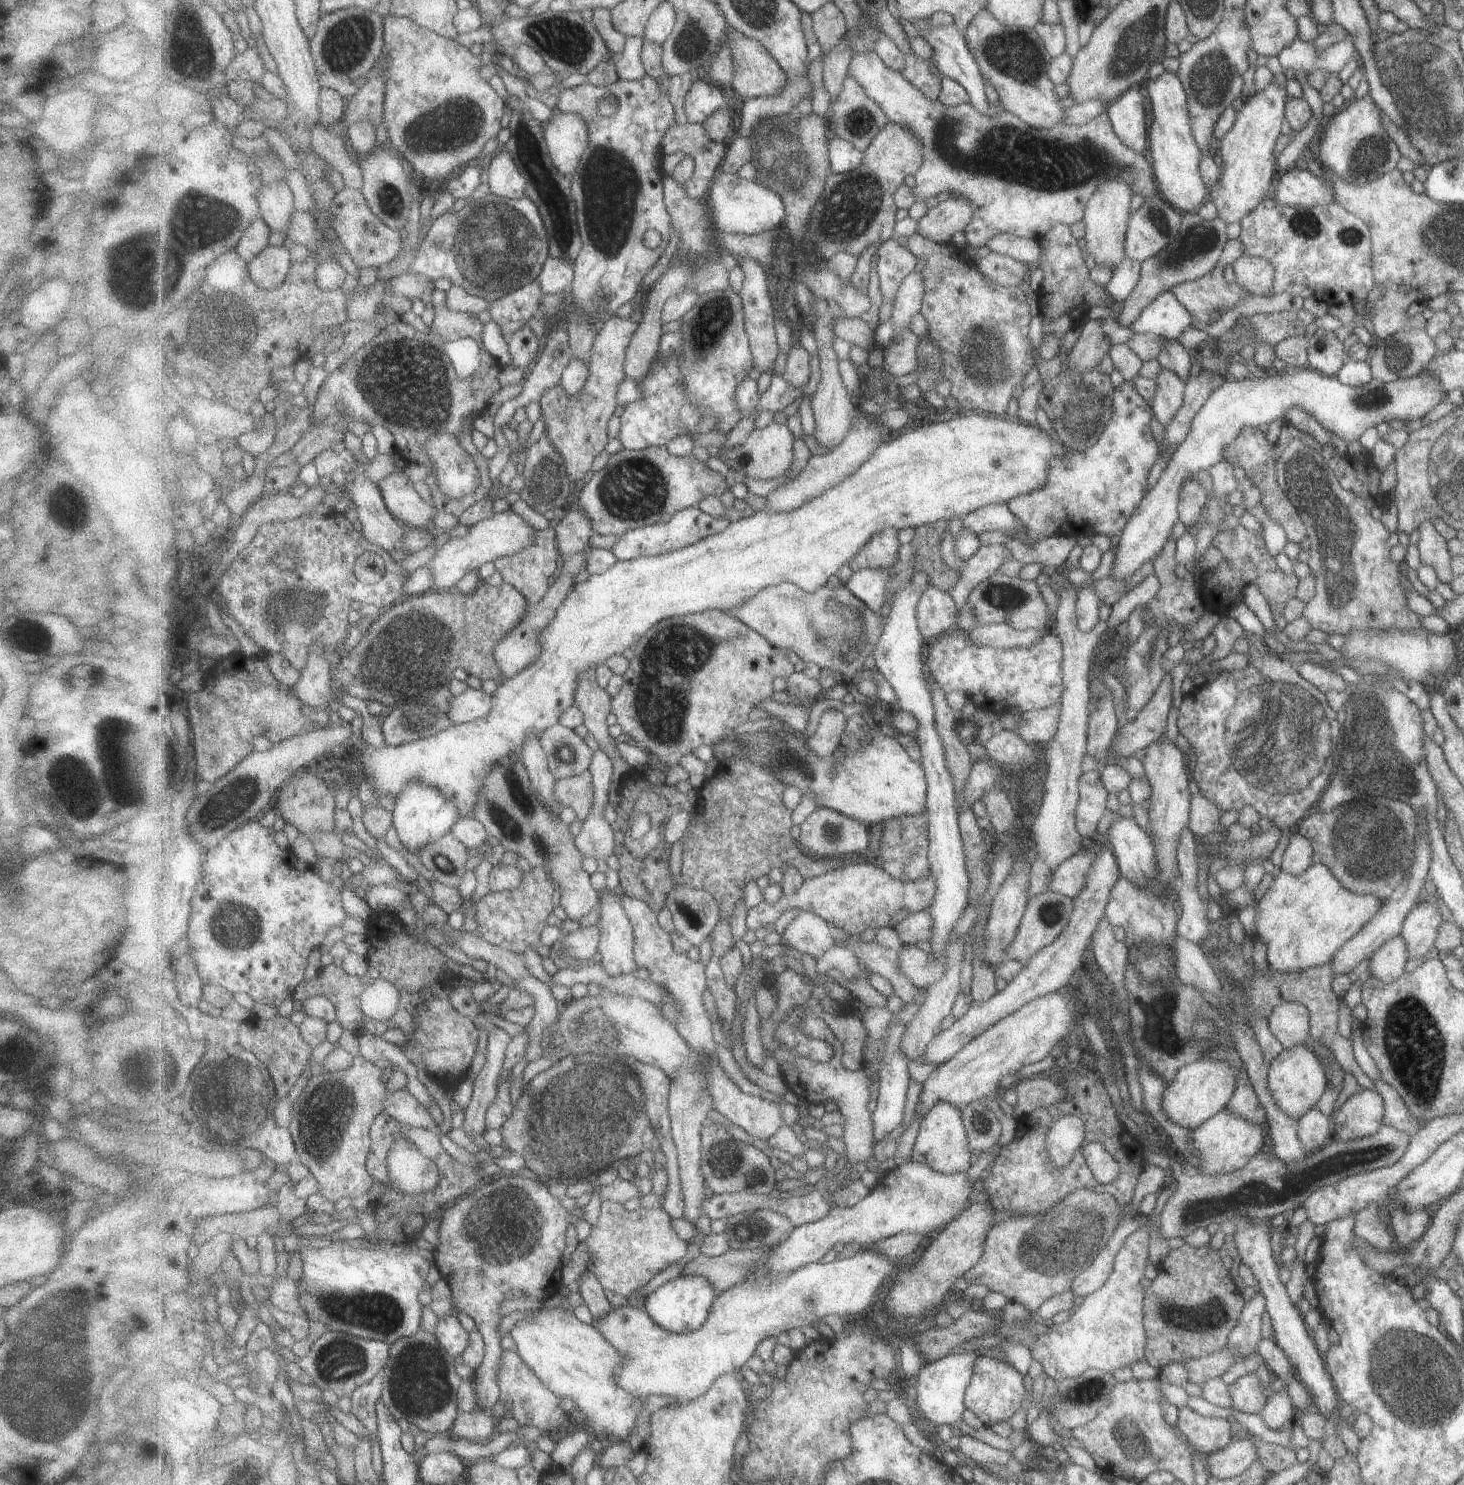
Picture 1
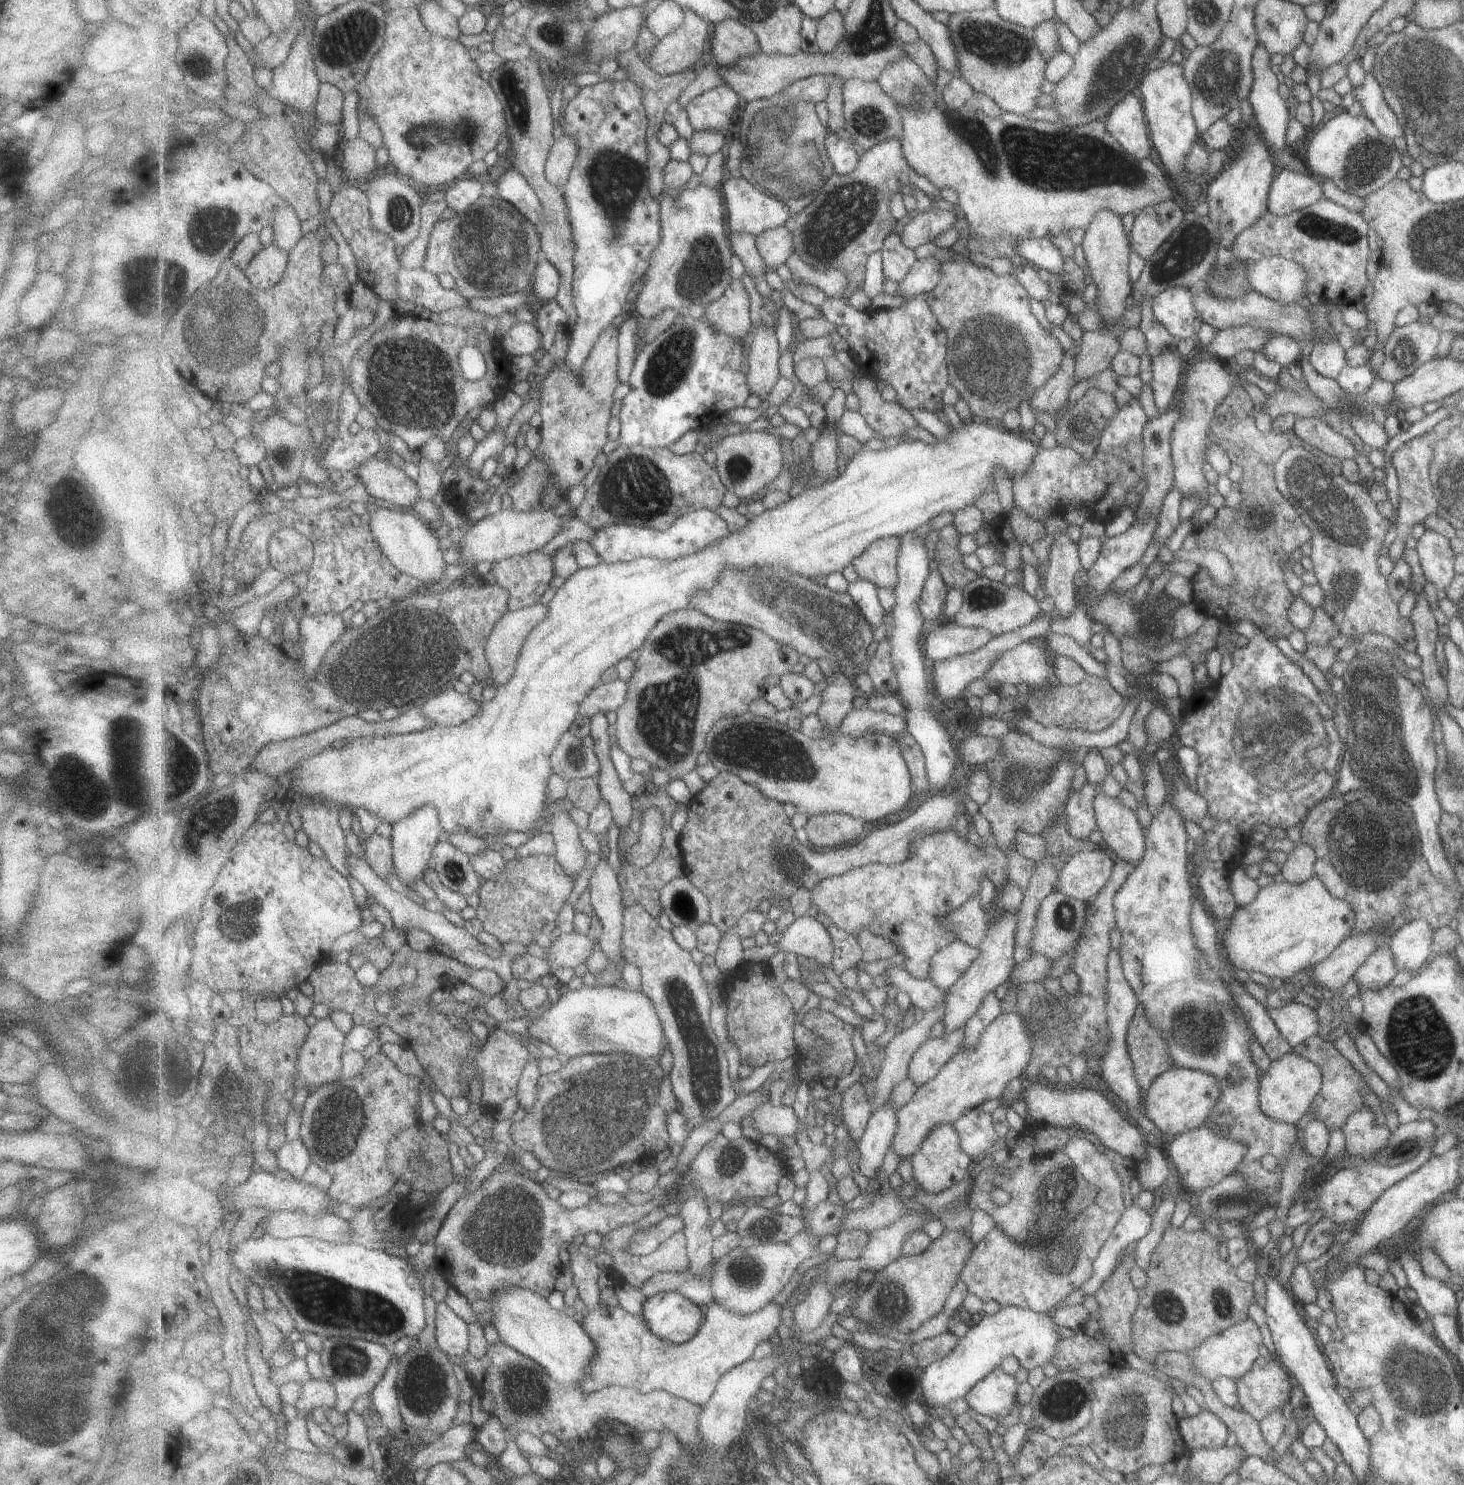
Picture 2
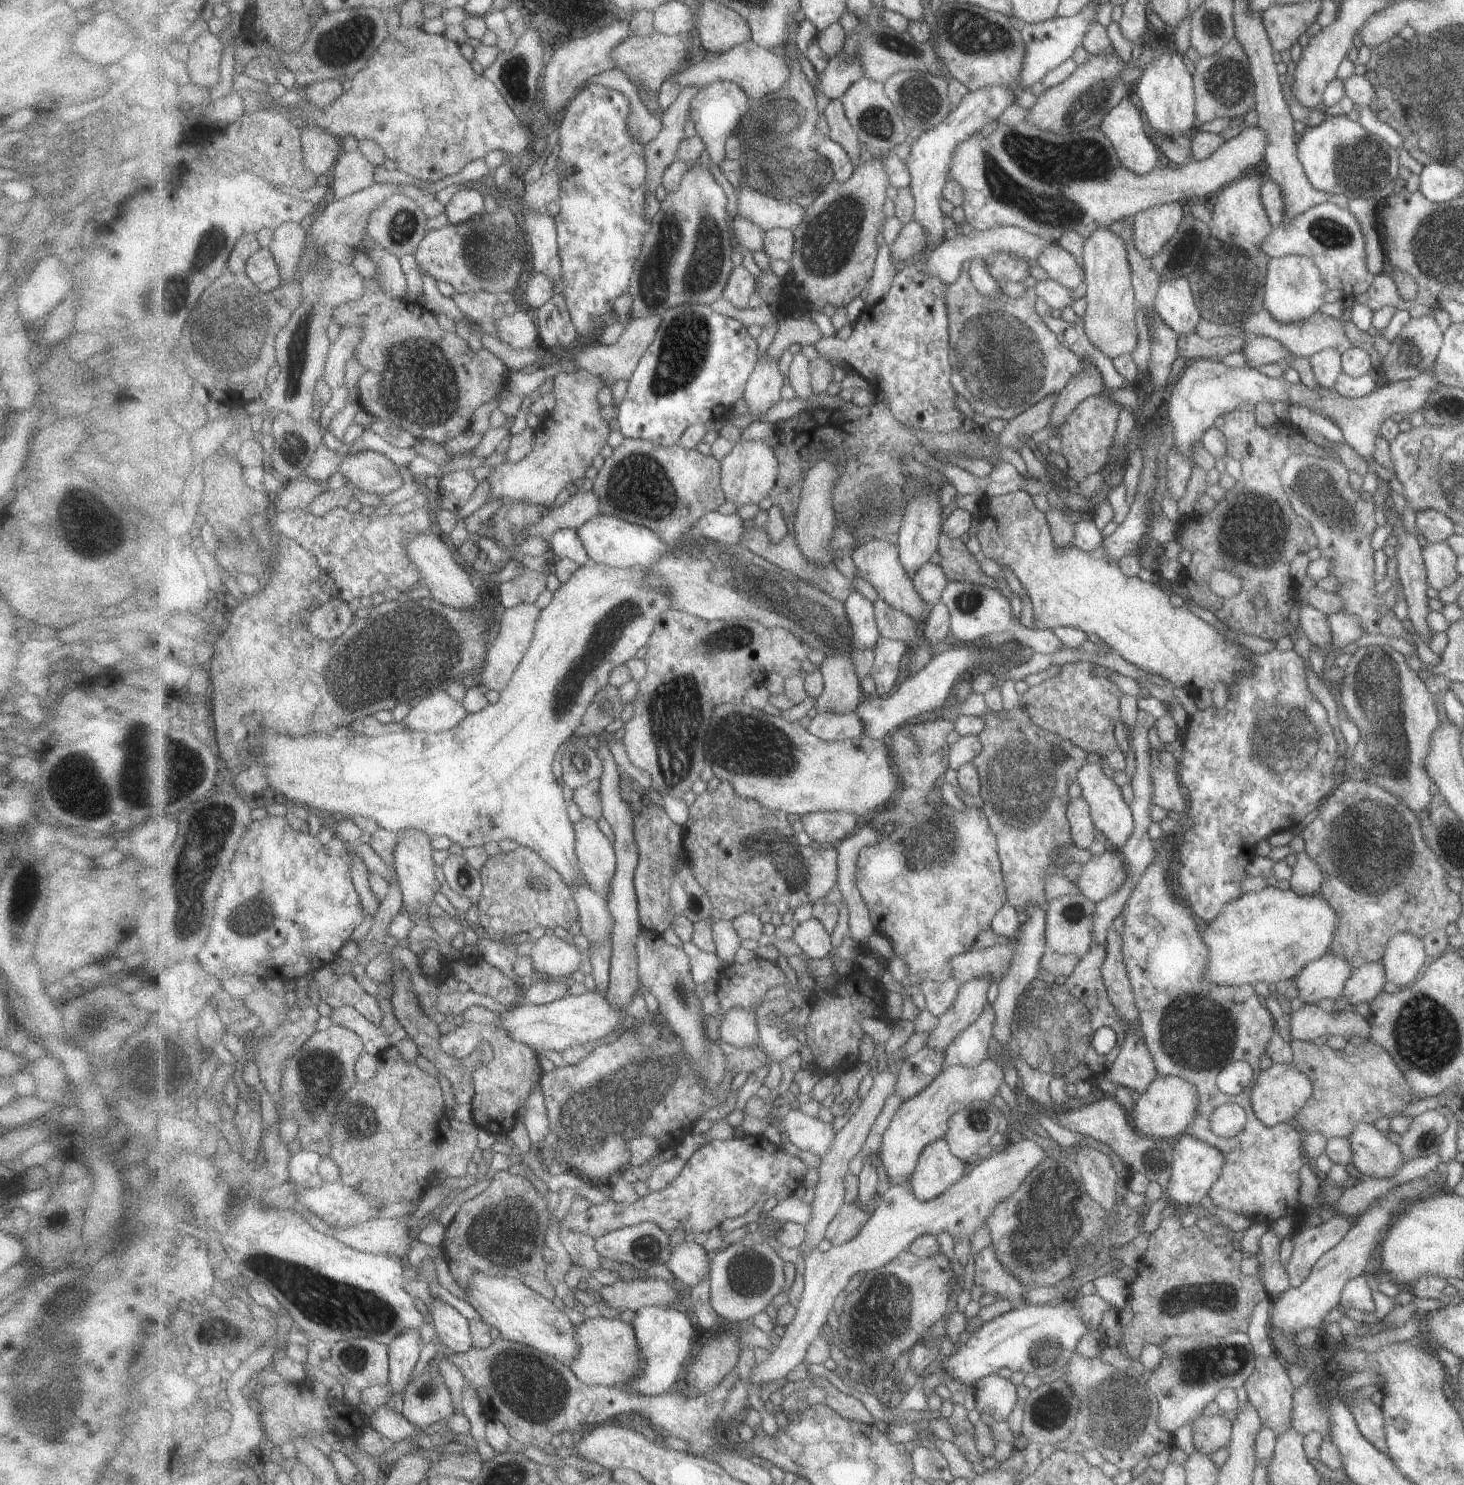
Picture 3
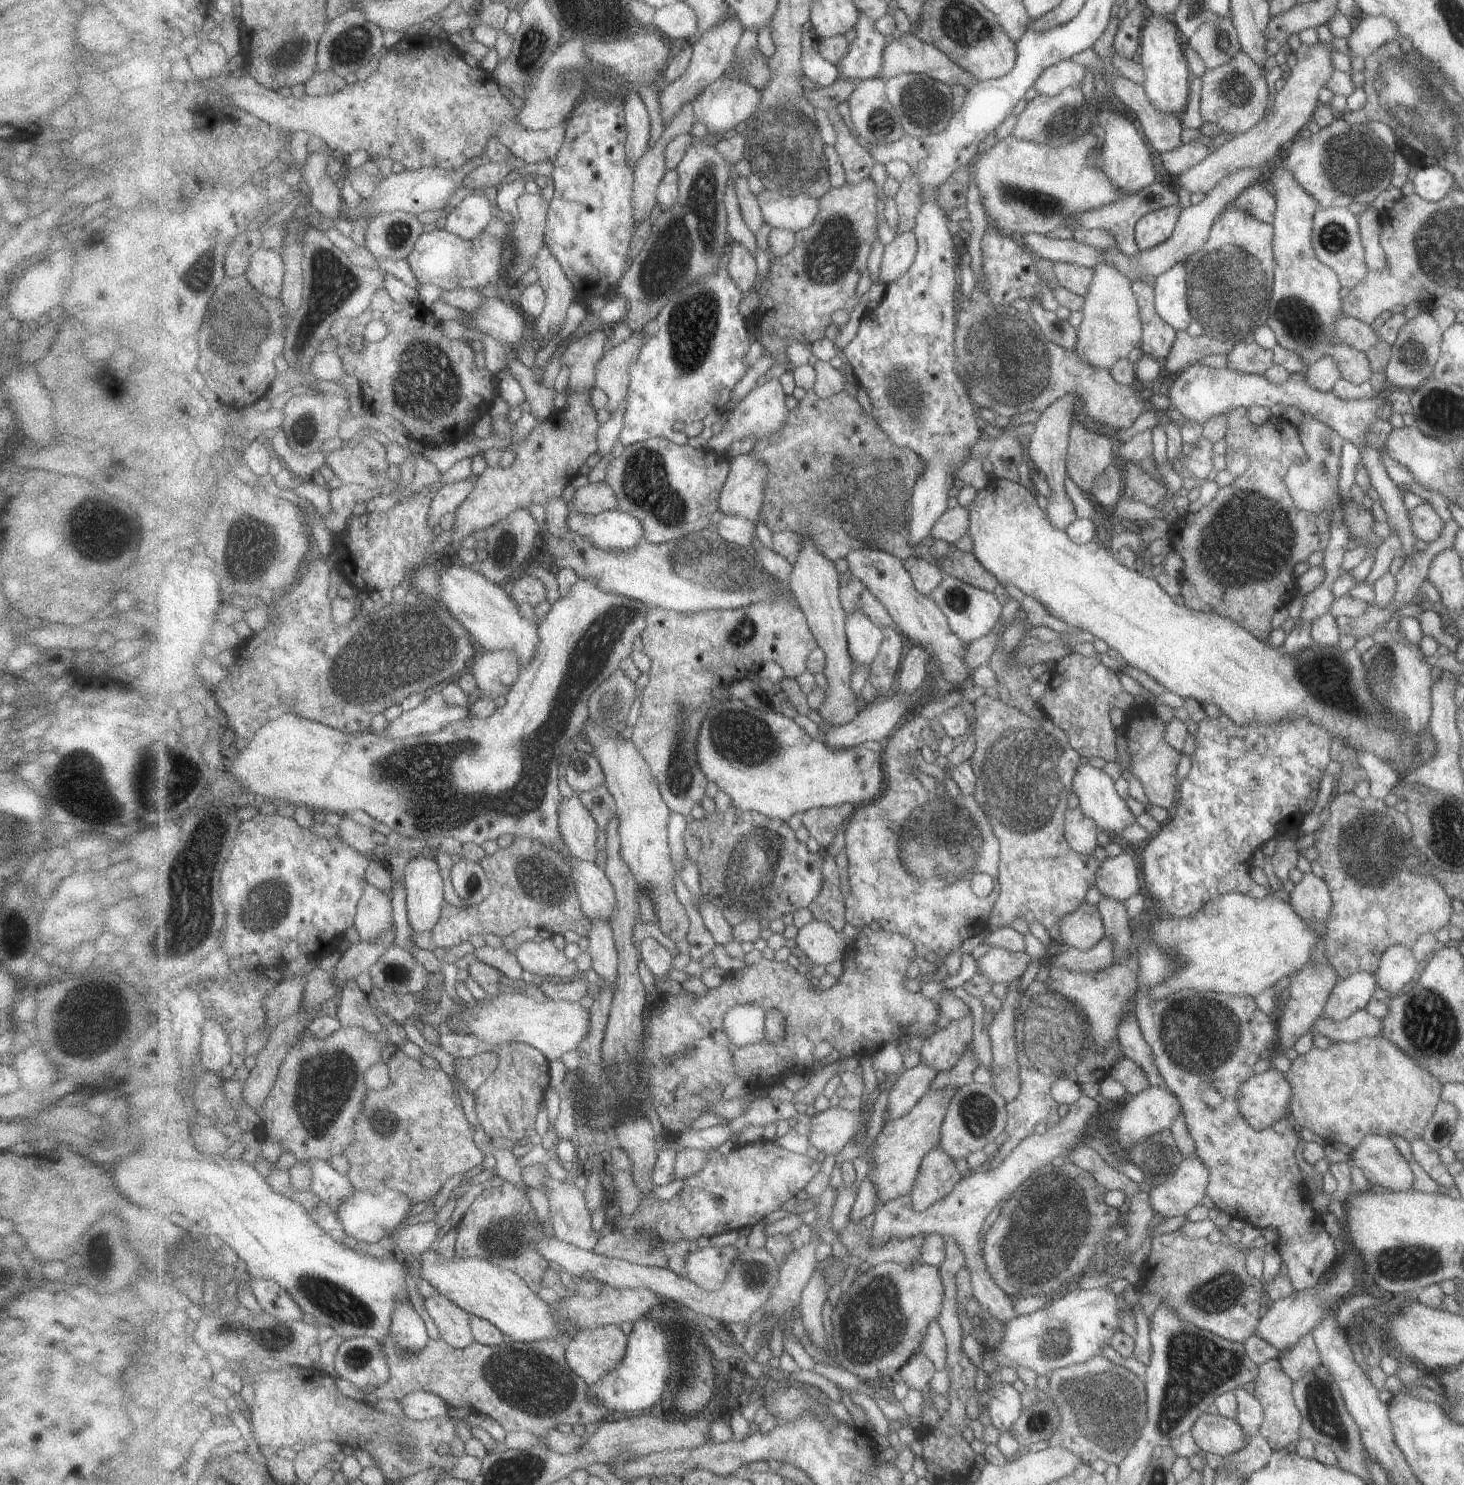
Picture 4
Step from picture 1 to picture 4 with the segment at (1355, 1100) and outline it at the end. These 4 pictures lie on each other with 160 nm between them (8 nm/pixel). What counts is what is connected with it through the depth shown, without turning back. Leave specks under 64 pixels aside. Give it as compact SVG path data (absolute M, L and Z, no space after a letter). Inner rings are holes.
M1368 1135L1352 1149L1349 1162L1357 1166L1371 1185L1389 1191L1412 1188L1413 1175L1408 1162L1388 1136Z

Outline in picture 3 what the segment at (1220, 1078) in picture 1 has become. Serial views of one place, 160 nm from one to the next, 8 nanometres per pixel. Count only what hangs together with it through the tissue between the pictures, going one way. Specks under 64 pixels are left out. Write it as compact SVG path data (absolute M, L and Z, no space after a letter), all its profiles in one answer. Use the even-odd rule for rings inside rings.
M1157 1075L1144 1092L1134 1095L1132 1109L1128 1112L1129 1124L1146 1136L1172 1141L1181 1135L1193 1120L1195 1104L1197 1090L1191 1082L1185 1082L1177 1076Z

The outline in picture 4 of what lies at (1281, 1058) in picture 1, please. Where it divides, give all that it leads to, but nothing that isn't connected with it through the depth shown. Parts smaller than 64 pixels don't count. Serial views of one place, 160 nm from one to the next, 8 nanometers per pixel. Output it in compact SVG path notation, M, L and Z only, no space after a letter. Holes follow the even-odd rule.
M1269 1067L1265 1072L1251 1075L1236 1090L1238 1114L1244 1118L1249 1127L1255 1130L1272 1128L1281 1118L1287 1117L1289 1099L1289 1083L1285 1080L1284 1073L1273 1067Z

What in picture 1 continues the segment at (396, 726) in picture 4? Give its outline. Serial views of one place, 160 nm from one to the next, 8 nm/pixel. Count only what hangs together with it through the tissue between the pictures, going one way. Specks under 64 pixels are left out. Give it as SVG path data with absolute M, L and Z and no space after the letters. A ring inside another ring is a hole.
M467 688L449 702L449 718L457 725L487 718L493 710L493 695L481 689Z

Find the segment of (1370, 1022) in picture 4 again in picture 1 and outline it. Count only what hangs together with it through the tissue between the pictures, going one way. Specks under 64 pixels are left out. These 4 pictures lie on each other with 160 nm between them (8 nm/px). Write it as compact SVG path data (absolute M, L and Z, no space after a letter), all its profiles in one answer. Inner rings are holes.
M1294 1001L1275 1006L1266 1018L1271 1036L1282 1049L1302 1044L1309 1037L1309 1018L1305 1006Z

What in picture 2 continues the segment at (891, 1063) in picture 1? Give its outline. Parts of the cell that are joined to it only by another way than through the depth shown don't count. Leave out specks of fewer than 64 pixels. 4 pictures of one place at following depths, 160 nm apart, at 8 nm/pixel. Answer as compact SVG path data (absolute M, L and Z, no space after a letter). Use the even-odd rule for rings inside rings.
M891 1100L879 1110L875 1110L869 1120L868 1129L857 1143L861 1152L860 1171L867 1179L877 1177L885 1154L889 1146L892 1146L897 1134L897 1111Z

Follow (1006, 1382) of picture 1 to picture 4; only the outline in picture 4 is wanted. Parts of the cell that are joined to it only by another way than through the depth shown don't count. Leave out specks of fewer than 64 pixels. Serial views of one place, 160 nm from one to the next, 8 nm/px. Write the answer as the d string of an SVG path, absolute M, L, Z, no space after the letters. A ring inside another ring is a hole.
M993 1383L995 1396L988 1402L988 1414L992 1424L1002 1433L1009 1431L1024 1412L1021 1393L1013 1388L1012 1383Z

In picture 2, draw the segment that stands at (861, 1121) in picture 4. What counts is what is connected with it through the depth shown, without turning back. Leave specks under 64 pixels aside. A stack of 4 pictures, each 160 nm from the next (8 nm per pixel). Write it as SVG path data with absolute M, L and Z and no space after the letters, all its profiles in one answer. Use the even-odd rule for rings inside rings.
M761 1102L749 1117L759 1135L772 1134L779 1137L795 1137L801 1122L793 1108L784 1105L773 1106L771 1102Z

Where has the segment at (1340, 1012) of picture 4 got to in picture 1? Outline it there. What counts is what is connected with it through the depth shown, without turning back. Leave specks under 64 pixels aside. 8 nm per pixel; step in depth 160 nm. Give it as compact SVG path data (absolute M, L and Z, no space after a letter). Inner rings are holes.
M1393 936L1384 944L1381 944L1371 957L1367 964L1367 971L1370 977L1377 978L1381 982L1389 983L1396 980L1404 972L1404 966L1407 962L1407 948L1401 936Z

